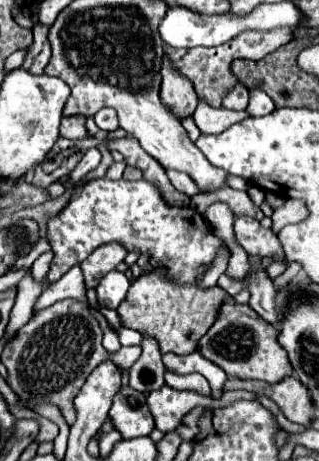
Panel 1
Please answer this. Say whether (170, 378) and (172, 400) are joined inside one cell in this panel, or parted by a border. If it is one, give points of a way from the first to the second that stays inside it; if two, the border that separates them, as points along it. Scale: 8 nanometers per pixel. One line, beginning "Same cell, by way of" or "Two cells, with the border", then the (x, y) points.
Two cells, with the border (164, 384), (171, 387), (171, 389), (176, 389), (177, 391), (196, 391), (199, 392), (199, 395), (210, 395)

